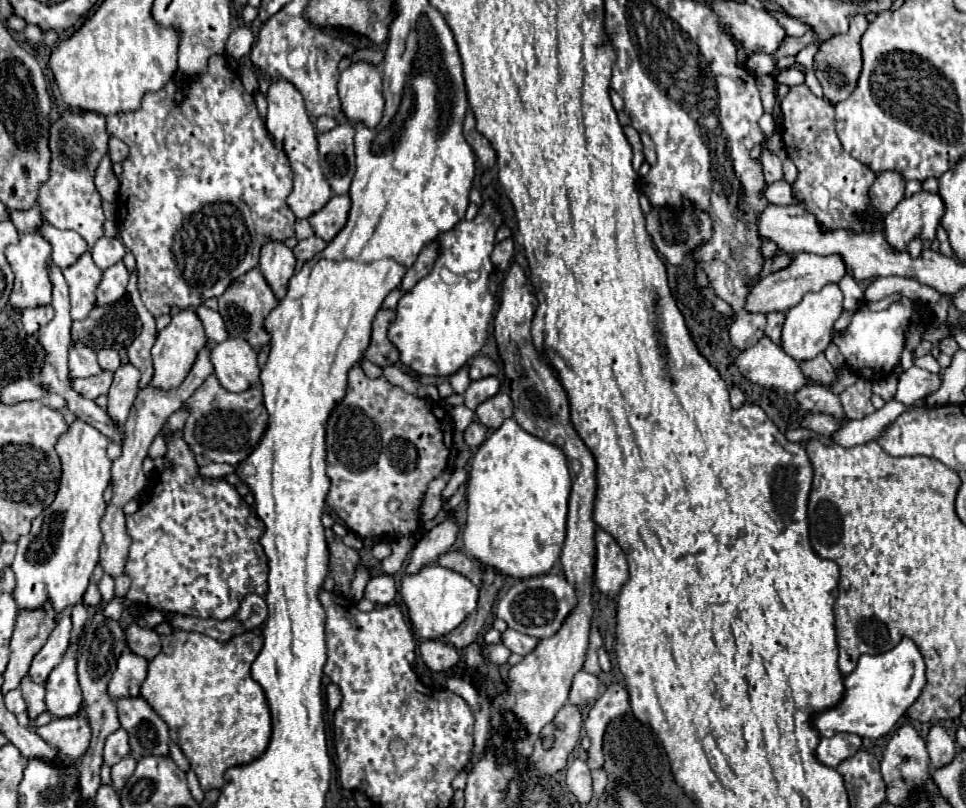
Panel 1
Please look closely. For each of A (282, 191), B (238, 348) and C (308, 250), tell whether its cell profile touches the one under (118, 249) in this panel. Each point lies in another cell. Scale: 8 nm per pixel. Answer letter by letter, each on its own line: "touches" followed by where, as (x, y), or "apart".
A: touches (123, 242)
B: apart
C: apart

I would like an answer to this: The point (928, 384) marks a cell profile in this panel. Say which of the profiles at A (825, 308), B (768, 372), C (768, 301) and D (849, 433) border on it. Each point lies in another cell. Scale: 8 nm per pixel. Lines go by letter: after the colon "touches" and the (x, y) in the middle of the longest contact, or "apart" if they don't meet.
A: apart
B: apart
C: apart
D: touches (902, 402)

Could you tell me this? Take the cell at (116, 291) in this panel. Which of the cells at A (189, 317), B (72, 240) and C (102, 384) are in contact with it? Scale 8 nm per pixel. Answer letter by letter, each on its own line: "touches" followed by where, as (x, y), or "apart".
A: apart
B: apart
C: apart

